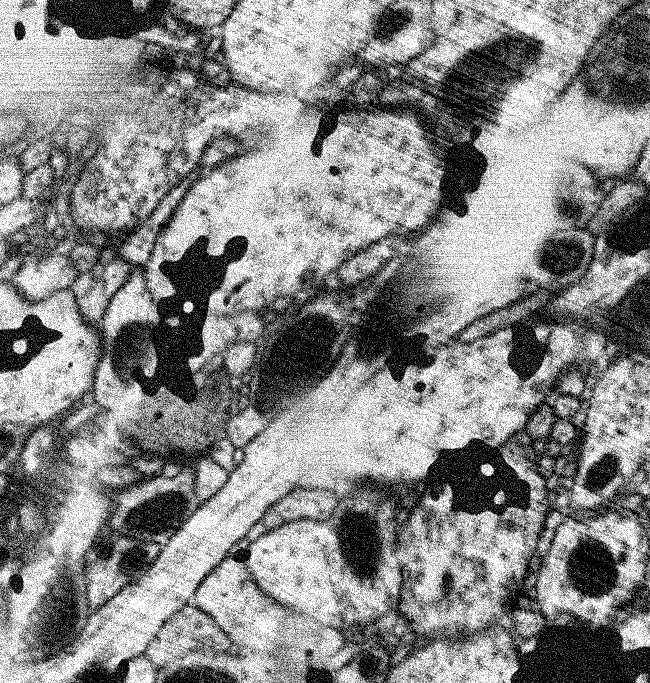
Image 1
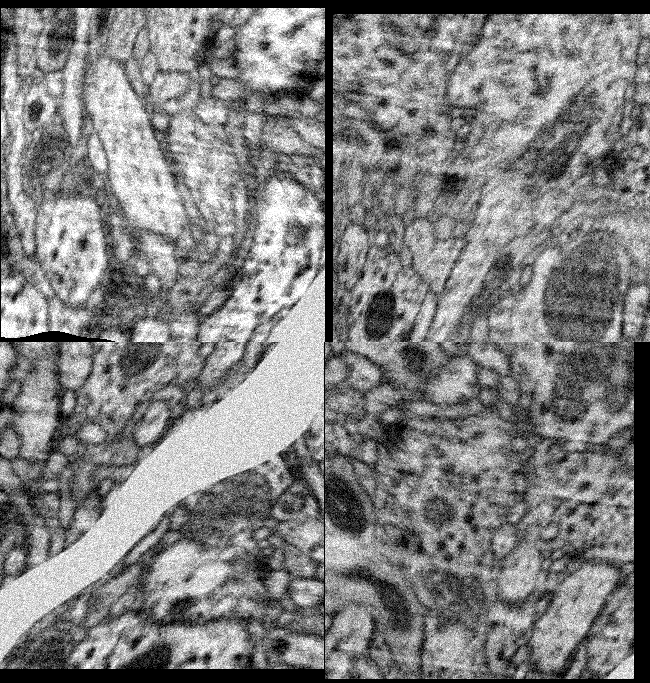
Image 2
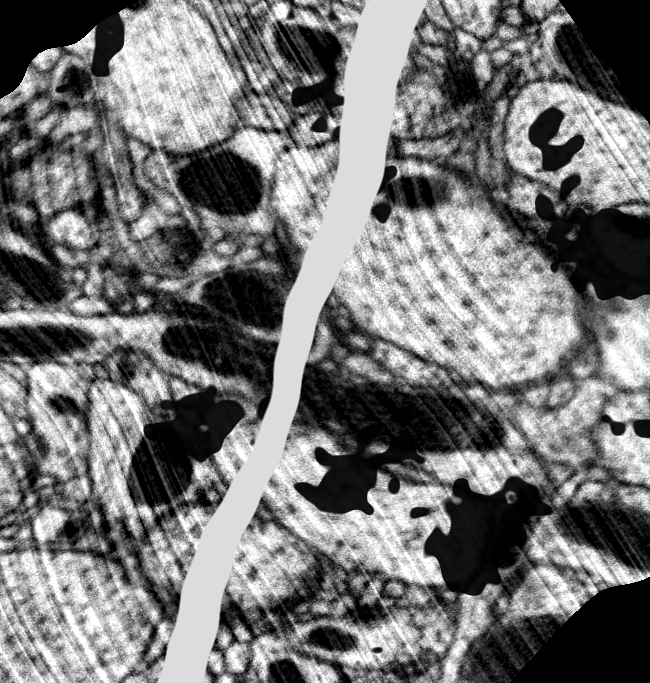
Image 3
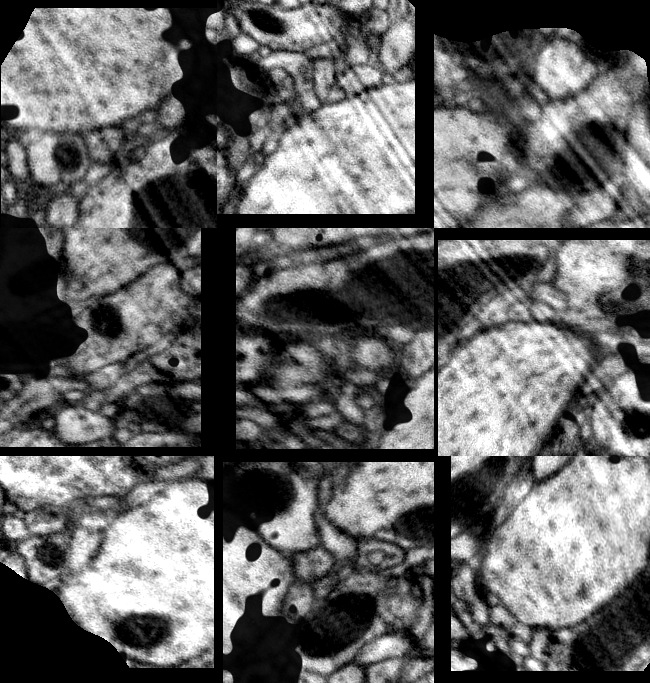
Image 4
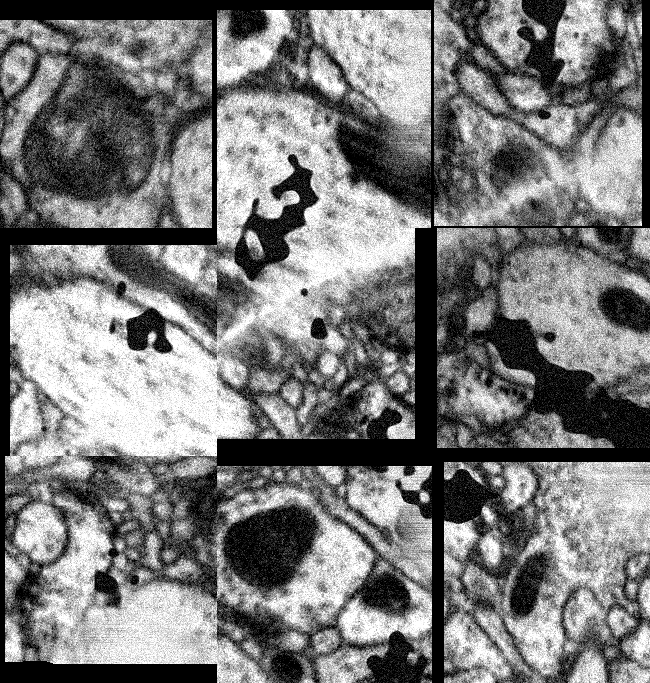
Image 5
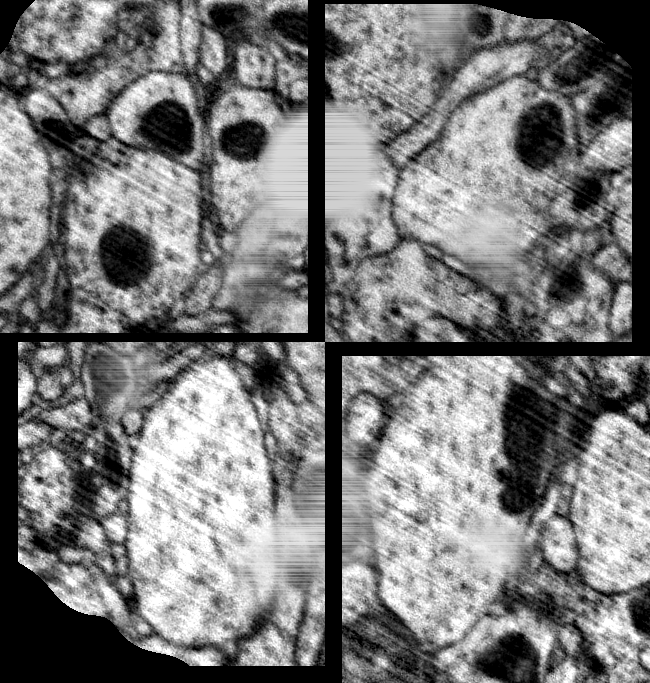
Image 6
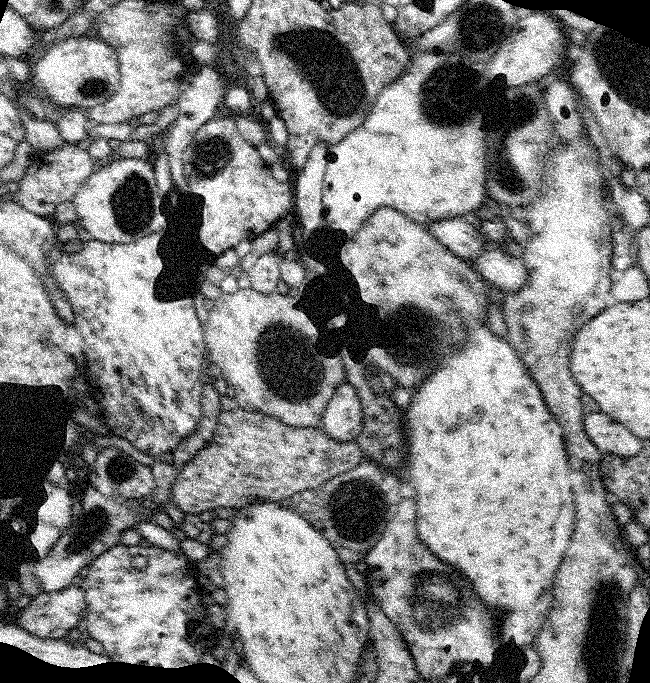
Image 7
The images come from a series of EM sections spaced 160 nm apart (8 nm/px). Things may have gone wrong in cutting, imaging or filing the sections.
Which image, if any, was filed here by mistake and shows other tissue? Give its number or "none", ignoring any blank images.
2

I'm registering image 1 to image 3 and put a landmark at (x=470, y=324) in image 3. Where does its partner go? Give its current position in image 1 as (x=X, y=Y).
(x=377, y=192)

